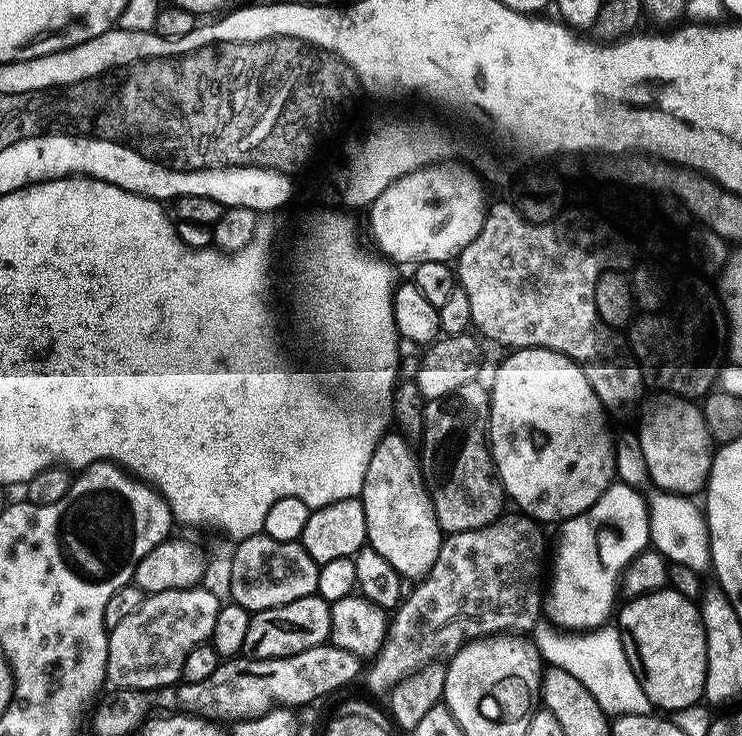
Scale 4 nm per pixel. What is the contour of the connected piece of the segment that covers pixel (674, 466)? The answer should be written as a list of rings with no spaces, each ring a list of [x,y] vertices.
[[[679,394],[660,396],[652,404],[652,409],[640,420],[638,431],[642,442],[642,455],[646,457],[648,479],[657,489],[675,492],[677,496],[695,497],[696,491],[703,489],[708,482],[708,475],[712,473],[712,458],[714,455],[714,441],[710,430],[706,426],[701,405]]]

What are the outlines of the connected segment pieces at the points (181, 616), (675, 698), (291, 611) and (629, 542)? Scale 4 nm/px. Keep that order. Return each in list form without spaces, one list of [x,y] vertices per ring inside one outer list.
[[[204,587],[175,588],[145,595],[138,609],[110,629],[106,680],[109,685],[113,684],[113,689],[151,690],[150,688],[164,688],[181,679],[180,671],[186,662],[186,654],[190,654],[194,646],[211,641],[214,621],[218,619],[221,597],[216,597],[210,589]]]
[[[672,586],[645,596],[632,596],[629,601],[619,609],[618,628],[624,638],[626,658],[653,709],[676,714],[672,712],[701,703],[708,659],[706,630],[697,601],[687,600]]]
[[[317,595],[298,598],[298,602],[286,602],[286,606],[251,613],[243,655],[250,660],[286,658],[325,643],[331,634],[332,610],[329,601]]]
[[[613,482],[592,508],[563,521],[560,545],[556,548],[556,569],[553,572],[551,569],[550,583],[546,588],[547,623],[560,630],[595,630],[609,623],[608,615],[612,611],[613,615],[618,608],[616,591],[622,588],[626,569],[650,544],[648,505],[645,497],[640,495],[628,484]]]

